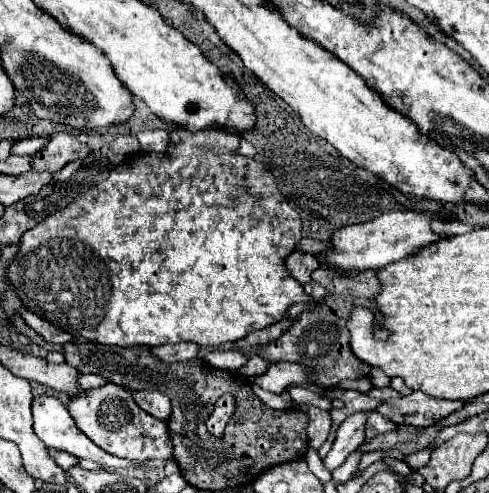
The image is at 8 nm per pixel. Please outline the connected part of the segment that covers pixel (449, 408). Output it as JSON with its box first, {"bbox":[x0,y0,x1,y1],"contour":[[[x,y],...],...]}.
{"bbox":[377,392,467,428],"contour":[[[411,392],[403,398],[391,398],[383,402],[377,412],[395,422],[397,426],[419,426],[427,428],[439,422],[441,418],[453,414],[455,410],[461,410],[467,400],[441,400],[433,396],[425,396],[423,392]]]}

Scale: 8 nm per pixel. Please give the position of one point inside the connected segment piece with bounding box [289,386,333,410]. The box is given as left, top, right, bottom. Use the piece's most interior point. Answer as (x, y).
(301, 395)

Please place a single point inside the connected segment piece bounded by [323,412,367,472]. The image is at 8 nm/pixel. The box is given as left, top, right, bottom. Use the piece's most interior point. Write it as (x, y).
(351, 434)

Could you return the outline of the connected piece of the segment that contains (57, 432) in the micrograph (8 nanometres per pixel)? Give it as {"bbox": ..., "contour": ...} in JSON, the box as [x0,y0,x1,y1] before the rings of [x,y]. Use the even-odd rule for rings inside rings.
{"bbox":[33,396,137,468],"contour":[[[37,396],[33,400],[33,428],[35,428],[35,434],[41,438],[41,442],[47,446],[47,448],[55,448],[55,450],[61,450],[61,452],[69,452],[77,458],[89,458],[93,460],[95,464],[99,464],[101,468],[133,468],[137,466],[137,462],[131,462],[131,460],[121,460],[117,456],[111,456],[107,454],[105,450],[101,450],[99,446],[95,446],[73,422],[71,414],[67,412],[67,408],[53,396]]]}

